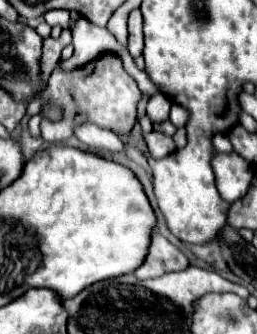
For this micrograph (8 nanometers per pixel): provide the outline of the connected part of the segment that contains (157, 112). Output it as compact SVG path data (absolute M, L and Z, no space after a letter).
M156 93L156 95L152 95L152 97L148 99L146 113L150 113L150 115L152 115L152 123L158 123L158 121L166 121L166 119L168 119L170 107L172 107L170 99L168 99L168 97L164 97L162 93L160 93L160 95Z

